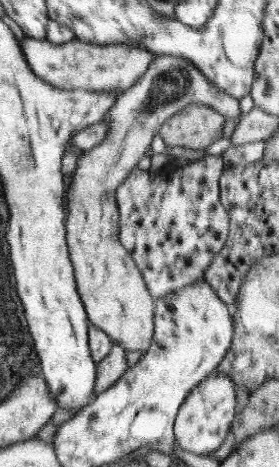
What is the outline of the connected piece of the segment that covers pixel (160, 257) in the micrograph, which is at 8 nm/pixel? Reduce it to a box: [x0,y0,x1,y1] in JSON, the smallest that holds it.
[115,155,229,300]

